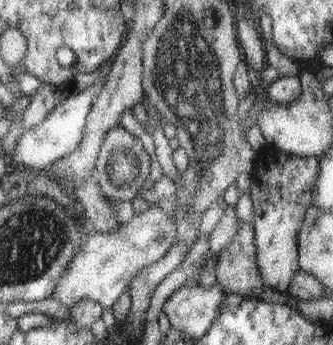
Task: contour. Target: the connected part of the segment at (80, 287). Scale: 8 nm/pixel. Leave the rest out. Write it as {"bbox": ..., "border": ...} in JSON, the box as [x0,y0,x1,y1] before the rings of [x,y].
{"bbox":[52,206,176,312],"border":[[[151,206],[112,233],[91,232],[82,244],[82,250],[62,274],[52,297],[59,299],[68,312],[84,298],[100,302],[105,309],[112,308],[118,298],[129,291],[132,279],[143,268],[167,256],[176,243],[176,222],[174,212],[169,214],[161,206]]]}

